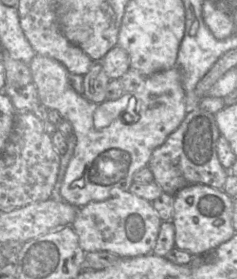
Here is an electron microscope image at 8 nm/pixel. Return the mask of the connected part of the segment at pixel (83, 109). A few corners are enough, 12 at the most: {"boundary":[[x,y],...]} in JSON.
{"boundary":[[59,61],[29,63],[40,104],[77,138],[60,193],[128,191],[185,118],[178,67],[95,103]]}

